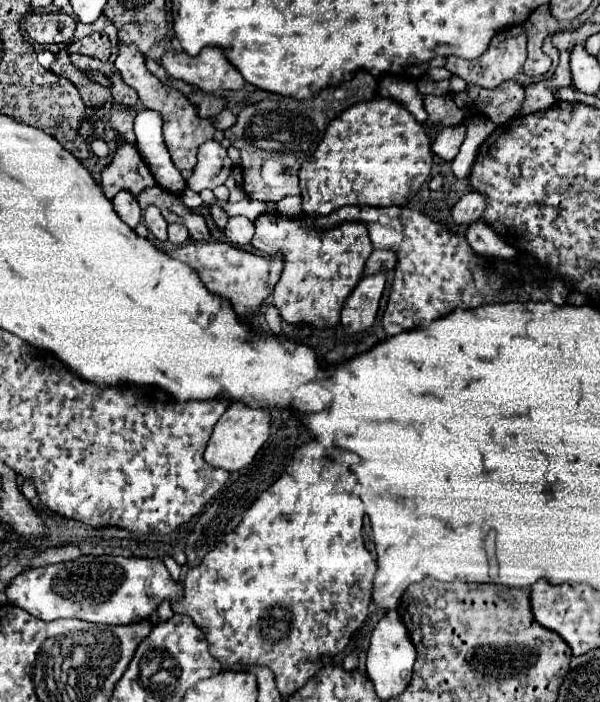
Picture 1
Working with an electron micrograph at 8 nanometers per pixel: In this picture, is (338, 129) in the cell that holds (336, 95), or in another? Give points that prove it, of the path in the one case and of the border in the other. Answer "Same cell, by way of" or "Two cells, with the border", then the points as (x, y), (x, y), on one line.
Two cells, with the border (300, 196), (299, 170), (302, 163), (308, 157), (311, 157), (311, 154), (319, 146), (327, 126), (347, 108), (358, 103), (373, 101), (377, 97)

